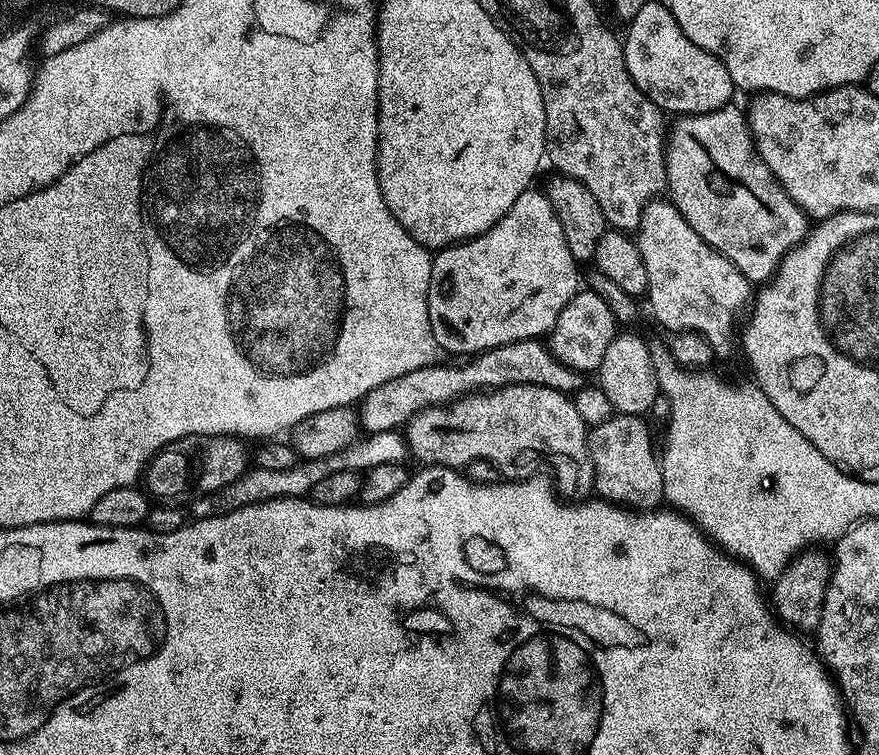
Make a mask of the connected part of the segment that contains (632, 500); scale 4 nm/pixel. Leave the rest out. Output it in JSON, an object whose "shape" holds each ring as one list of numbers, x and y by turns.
{"shape":[[613,414,606,422,595,425,588,434,588,457,592,459,597,497,633,510,656,510,664,500,662,470,644,420,643,415]]}

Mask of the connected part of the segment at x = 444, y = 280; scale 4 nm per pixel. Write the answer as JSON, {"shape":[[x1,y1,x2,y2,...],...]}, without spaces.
{"shape":[[536,191,518,194,507,214,482,235,439,249,433,255,428,291,430,330,445,353,479,354,519,340,547,337,554,322,558,322,560,311,581,291,578,261,570,254,570,246,566,246,562,222,547,195]]}

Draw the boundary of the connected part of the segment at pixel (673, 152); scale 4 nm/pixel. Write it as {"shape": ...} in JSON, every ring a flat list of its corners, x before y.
{"shape":[[729,102,713,112,682,116,675,121,677,124,673,128,671,125,664,150,664,169,668,179,666,192,682,218,686,218,686,222,698,230,700,237,714,251,722,253,749,282,767,282,775,276,776,268,785,254,808,235,810,220,788,197,758,154,745,109,735,108,734,105]]}

